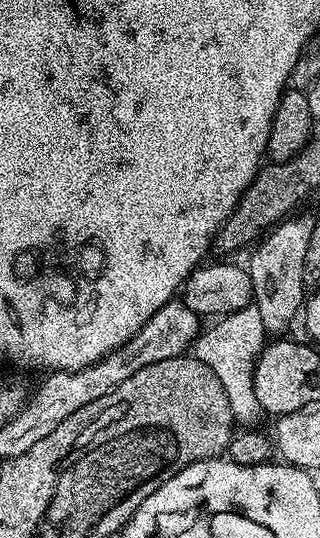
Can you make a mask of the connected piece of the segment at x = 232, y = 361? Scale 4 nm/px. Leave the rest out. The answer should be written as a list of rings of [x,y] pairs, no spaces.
[[[254,306],[232,312],[229,316],[221,316],[215,321],[213,328],[205,327],[194,341],[194,355],[210,370],[214,370],[218,382],[222,382],[222,390],[226,392],[226,402],[230,402],[230,410],[237,421],[252,422],[262,416],[258,402],[258,394],[254,394],[252,371],[256,368],[256,358],[264,351],[266,333],[262,326],[262,314]]]

